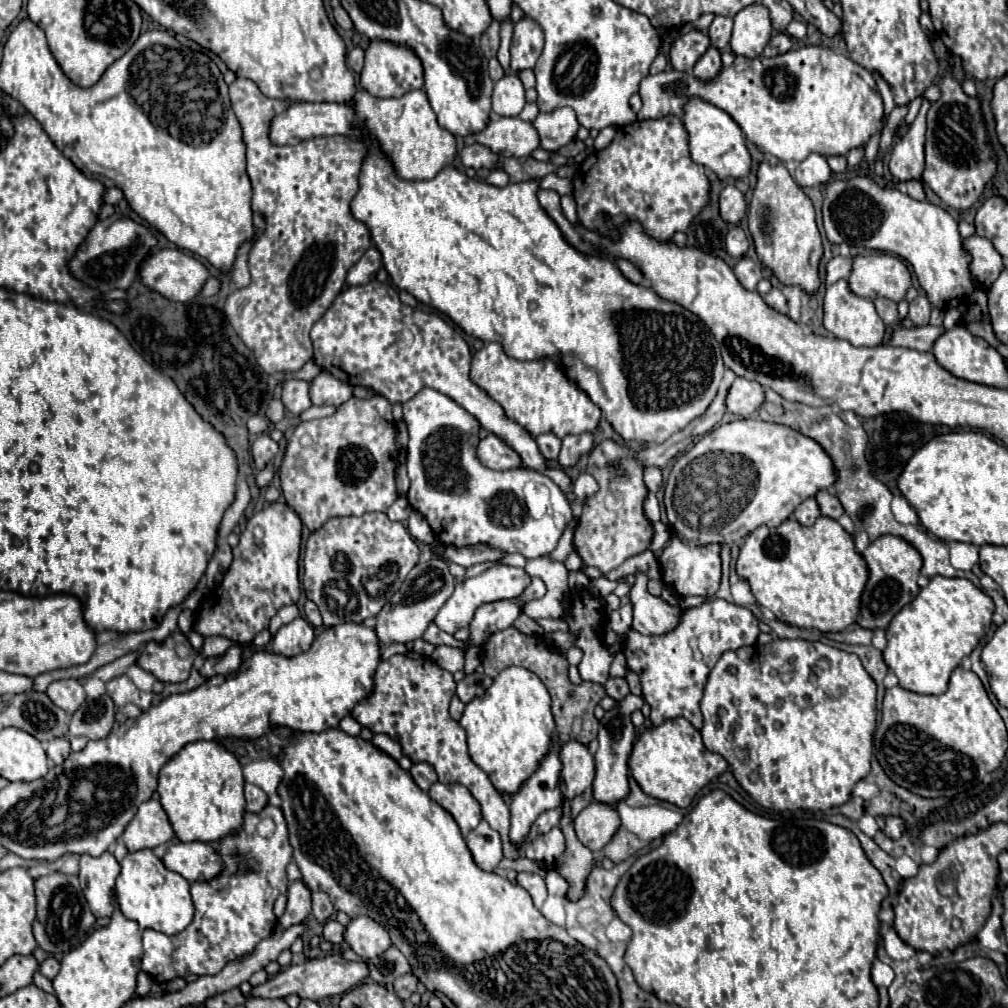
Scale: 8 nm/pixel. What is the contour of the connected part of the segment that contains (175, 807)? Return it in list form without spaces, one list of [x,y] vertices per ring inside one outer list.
[[[193,742],[177,752],[159,772],[159,796],[175,836],[181,842],[217,842],[241,828],[245,816],[243,770],[237,758],[219,742]]]

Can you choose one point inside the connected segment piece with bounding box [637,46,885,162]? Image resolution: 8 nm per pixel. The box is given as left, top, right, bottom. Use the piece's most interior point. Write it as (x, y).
(838, 107)

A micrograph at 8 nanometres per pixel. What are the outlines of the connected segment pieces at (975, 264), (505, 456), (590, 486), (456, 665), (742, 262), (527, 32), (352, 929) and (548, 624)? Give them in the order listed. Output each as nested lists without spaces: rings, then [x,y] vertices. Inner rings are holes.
[[[971,236],[963,242],[963,246],[973,256],[973,262],[971,262],[973,280],[977,280],[979,286],[989,288],[989,284],[993,284],[993,280],[997,280],[997,276],[1005,268],[1001,254],[993,248],[993,242],[985,240],[983,236]]]
[[[495,434],[485,436],[477,444],[477,458],[491,470],[511,470],[521,466],[517,452],[513,452],[501,438]]]
[[[581,474],[577,480],[575,480],[575,506],[573,506],[573,516],[575,520],[579,519],[582,514],[583,500],[587,496],[593,496],[597,492],[597,482],[593,480],[591,474]]]
[[[437,646],[431,654],[431,660],[451,674],[455,674],[457,670],[463,670],[463,662],[465,662],[463,652],[459,648],[451,648],[451,646]]]
[[[743,256],[737,260],[737,266],[733,268],[737,280],[741,282],[743,288],[747,290],[755,290],[757,288],[757,282],[763,278],[761,276],[761,266],[757,266],[749,256]]]
[[[523,16],[513,30],[511,40],[511,70],[521,72],[525,68],[535,68],[535,62],[543,50],[543,30],[541,26],[529,18]]]
[[[355,916],[345,928],[345,942],[365,958],[379,956],[391,946],[389,934],[369,916]]]
[[[540,619],[537,622],[545,633],[555,632],[557,630],[567,632],[567,624],[562,619]]]

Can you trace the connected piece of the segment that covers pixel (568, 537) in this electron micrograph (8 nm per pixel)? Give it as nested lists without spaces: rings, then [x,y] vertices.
[[[575,520],[569,522],[567,530],[563,532],[563,536],[561,536],[561,540],[559,540],[559,546],[547,556],[549,560],[553,560],[553,556],[563,556],[563,560],[559,560],[559,562],[565,562],[565,558],[575,550],[575,548],[573,548],[573,526],[575,526]]]

